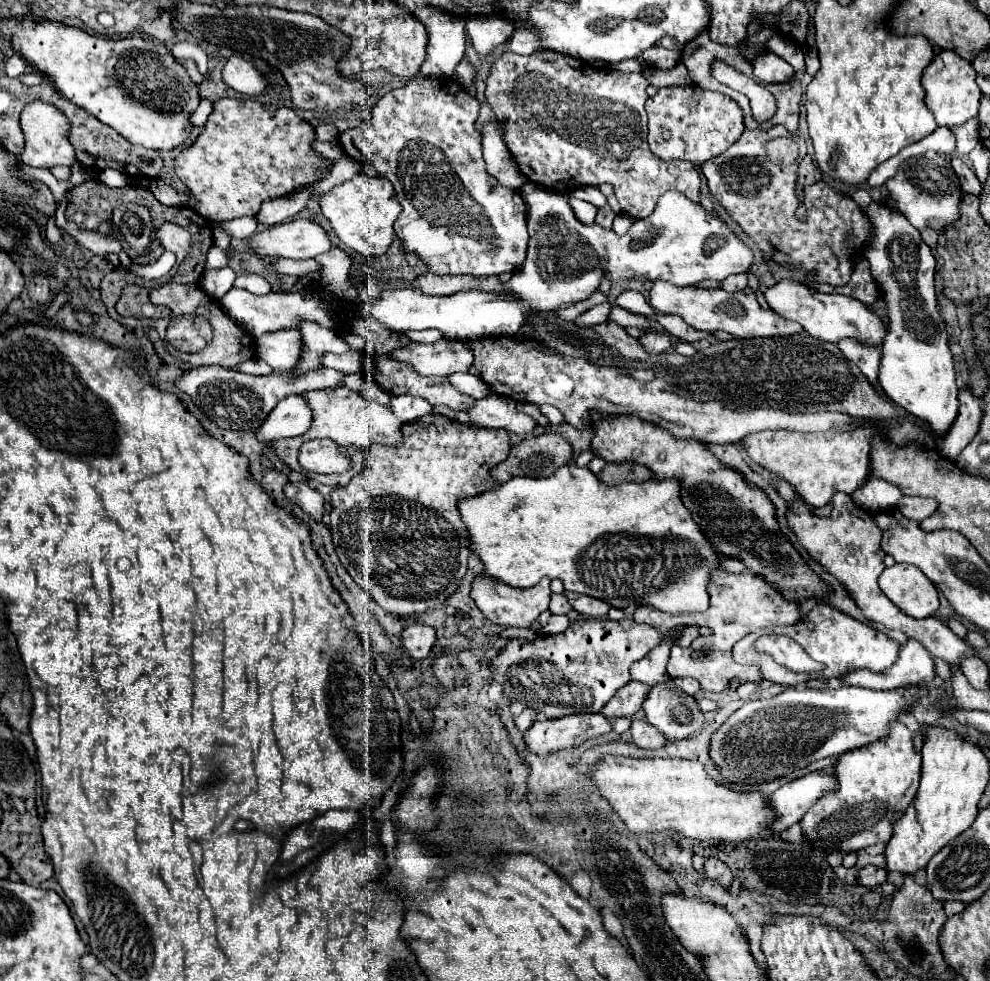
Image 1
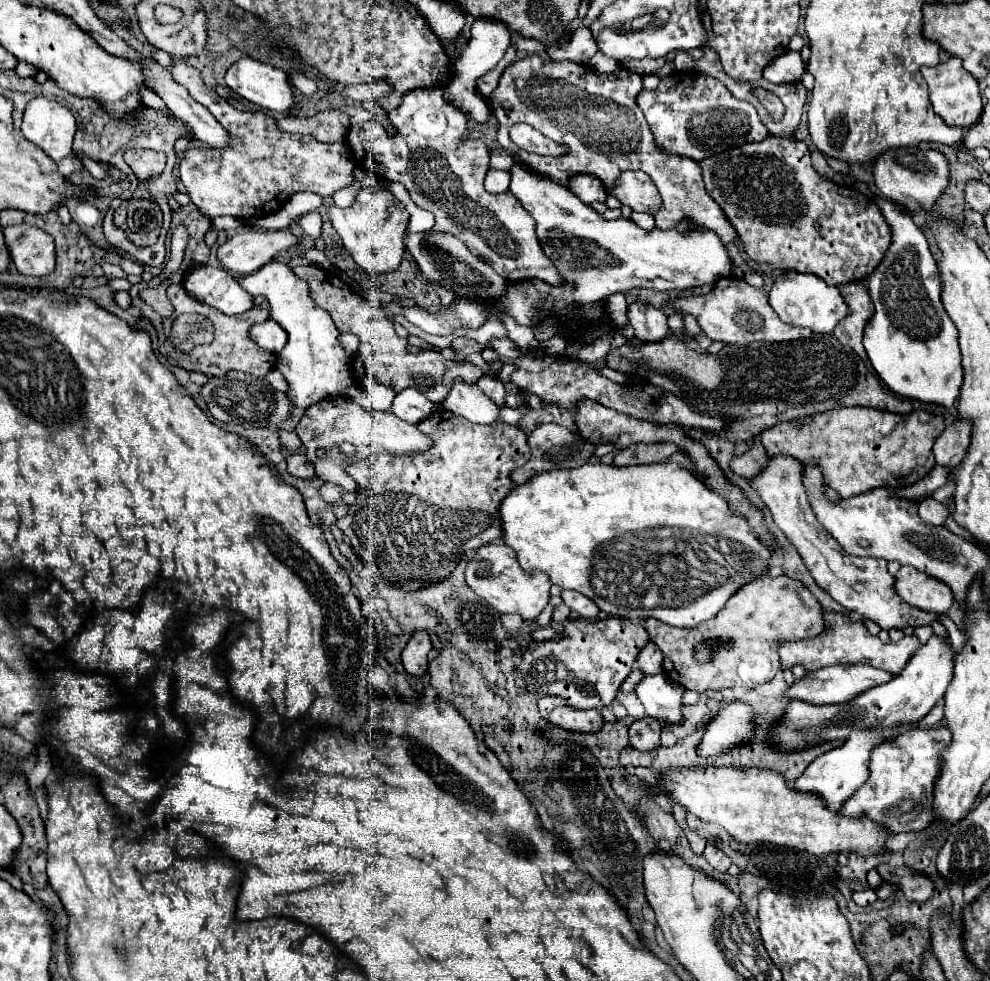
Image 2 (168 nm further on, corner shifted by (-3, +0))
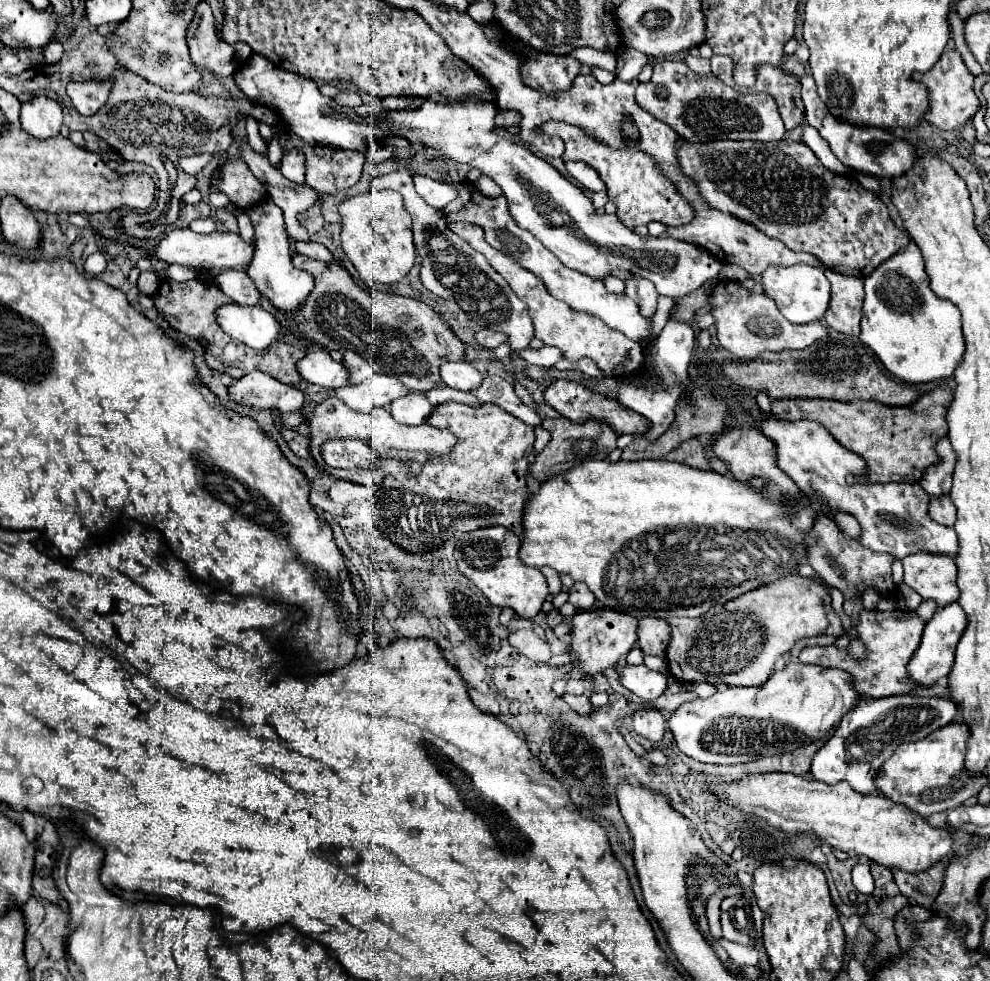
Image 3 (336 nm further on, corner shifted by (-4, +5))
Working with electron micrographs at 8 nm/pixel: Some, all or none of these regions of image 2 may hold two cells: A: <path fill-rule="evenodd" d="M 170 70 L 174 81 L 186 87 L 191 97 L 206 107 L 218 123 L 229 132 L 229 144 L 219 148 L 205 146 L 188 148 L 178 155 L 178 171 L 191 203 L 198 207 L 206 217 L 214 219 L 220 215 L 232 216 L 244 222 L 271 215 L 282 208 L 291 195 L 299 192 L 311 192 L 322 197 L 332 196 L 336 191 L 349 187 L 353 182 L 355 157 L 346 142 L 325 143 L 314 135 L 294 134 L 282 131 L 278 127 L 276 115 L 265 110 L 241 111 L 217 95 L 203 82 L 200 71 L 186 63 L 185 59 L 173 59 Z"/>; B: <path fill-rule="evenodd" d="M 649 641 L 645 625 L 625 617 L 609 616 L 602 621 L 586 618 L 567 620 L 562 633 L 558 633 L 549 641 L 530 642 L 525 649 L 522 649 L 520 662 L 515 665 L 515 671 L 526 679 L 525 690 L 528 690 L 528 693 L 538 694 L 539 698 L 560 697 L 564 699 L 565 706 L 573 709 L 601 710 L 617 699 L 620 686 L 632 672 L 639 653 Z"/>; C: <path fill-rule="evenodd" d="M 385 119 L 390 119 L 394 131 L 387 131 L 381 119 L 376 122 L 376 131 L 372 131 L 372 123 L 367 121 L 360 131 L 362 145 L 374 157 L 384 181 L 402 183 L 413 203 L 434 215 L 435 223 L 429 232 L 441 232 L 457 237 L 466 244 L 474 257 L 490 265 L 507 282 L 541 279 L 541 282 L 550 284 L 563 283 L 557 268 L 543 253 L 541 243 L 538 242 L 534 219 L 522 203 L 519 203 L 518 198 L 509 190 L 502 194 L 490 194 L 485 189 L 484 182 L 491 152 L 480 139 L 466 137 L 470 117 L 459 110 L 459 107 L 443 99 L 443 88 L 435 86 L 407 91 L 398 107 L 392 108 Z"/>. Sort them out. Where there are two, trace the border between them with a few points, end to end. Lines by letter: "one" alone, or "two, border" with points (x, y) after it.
A: one
B: one
C: one

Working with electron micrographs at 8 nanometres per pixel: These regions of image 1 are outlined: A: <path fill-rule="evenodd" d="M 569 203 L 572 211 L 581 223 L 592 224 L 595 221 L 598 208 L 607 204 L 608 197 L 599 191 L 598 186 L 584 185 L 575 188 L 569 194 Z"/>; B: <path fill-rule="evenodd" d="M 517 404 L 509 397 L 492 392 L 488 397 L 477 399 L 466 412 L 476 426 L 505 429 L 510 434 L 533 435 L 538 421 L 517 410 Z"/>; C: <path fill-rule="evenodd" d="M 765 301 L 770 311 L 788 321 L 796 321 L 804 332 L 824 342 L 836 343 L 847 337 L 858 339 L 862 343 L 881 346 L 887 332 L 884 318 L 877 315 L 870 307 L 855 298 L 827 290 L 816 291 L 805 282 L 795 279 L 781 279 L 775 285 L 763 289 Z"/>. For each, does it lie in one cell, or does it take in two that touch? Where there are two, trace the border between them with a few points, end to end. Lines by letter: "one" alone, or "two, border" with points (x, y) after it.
A: two, border (570, 196), (587, 200), (598, 207)
B: one
C: one

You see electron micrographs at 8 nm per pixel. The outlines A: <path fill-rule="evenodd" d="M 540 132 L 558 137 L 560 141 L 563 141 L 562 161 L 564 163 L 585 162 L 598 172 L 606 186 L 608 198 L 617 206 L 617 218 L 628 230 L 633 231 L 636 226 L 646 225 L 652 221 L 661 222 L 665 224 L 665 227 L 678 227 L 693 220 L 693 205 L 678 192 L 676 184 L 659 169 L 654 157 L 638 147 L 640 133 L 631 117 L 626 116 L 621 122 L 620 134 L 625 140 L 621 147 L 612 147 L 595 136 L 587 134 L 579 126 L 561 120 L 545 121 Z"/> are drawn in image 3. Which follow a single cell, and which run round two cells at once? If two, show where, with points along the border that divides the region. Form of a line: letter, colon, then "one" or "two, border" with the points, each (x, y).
A: one

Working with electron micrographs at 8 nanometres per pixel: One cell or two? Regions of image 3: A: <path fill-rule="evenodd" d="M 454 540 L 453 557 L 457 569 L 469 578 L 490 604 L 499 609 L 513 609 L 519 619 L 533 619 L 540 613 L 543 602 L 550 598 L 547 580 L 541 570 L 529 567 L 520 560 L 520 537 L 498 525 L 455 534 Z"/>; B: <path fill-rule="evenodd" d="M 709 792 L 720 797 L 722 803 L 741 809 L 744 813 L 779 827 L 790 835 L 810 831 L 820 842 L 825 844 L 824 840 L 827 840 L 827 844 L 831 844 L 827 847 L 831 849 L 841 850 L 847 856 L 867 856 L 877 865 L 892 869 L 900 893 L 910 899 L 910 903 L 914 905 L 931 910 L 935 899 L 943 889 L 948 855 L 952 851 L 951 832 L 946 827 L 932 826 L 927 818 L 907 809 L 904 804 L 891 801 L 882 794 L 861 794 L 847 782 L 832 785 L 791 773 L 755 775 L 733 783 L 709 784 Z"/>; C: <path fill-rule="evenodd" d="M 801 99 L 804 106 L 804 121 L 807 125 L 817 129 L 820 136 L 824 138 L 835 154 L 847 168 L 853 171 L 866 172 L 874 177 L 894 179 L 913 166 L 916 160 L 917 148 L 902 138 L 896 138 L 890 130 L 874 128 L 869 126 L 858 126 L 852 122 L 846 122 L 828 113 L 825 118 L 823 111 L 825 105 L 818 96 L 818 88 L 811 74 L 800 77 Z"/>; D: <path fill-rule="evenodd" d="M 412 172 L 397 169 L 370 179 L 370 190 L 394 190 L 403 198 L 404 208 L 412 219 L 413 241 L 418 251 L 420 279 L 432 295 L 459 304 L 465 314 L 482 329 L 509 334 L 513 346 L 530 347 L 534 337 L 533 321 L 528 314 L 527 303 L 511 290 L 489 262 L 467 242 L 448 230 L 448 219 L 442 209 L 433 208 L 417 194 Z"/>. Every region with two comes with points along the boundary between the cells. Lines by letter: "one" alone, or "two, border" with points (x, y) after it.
A: one
B: two, border (947, 858), (941, 858), (931, 867), (922, 871), (912, 872), (896, 868), (892, 869)
C: one
D: one

